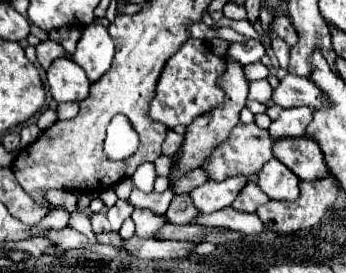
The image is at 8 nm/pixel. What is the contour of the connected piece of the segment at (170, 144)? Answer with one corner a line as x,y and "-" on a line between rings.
169,131
167,133
167,139
165,139
165,145
163,145
163,155
165,153
177,153
179,147
183,143
183,135
175,133
175,131

